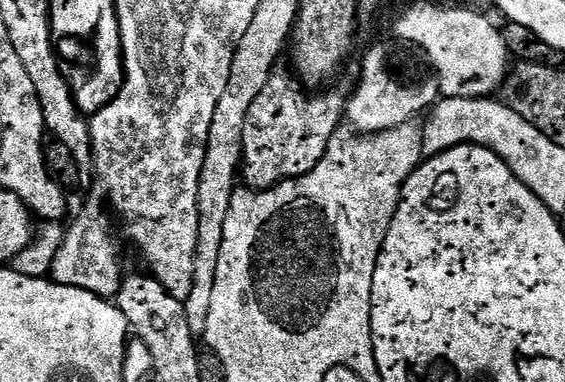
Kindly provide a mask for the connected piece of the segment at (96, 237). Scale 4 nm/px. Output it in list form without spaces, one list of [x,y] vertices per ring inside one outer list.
[[[86,207],[71,227],[65,228],[62,244],[56,249],[49,278],[60,285],[84,289],[101,299],[113,300],[118,293],[118,255],[114,252],[114,239],[106,219],[94,207]]]

